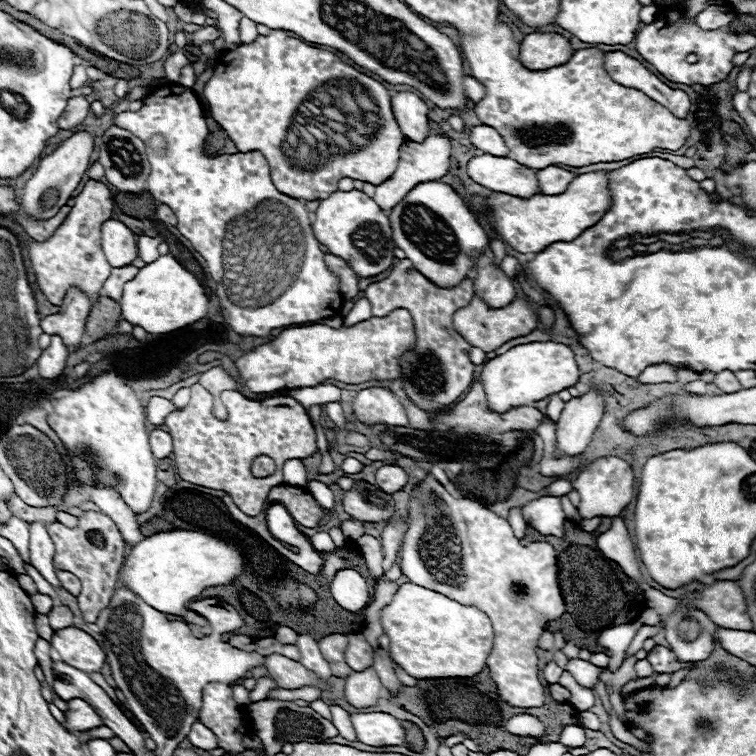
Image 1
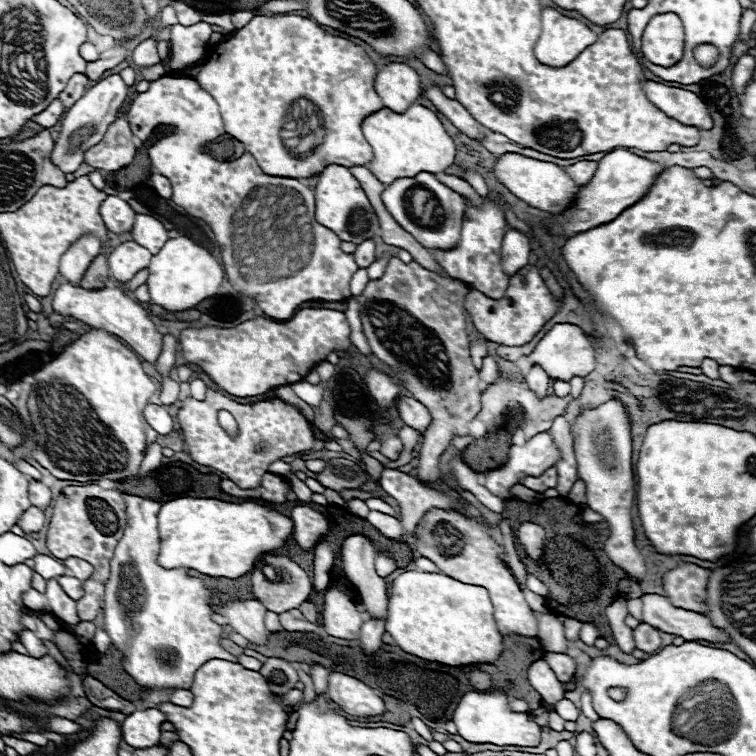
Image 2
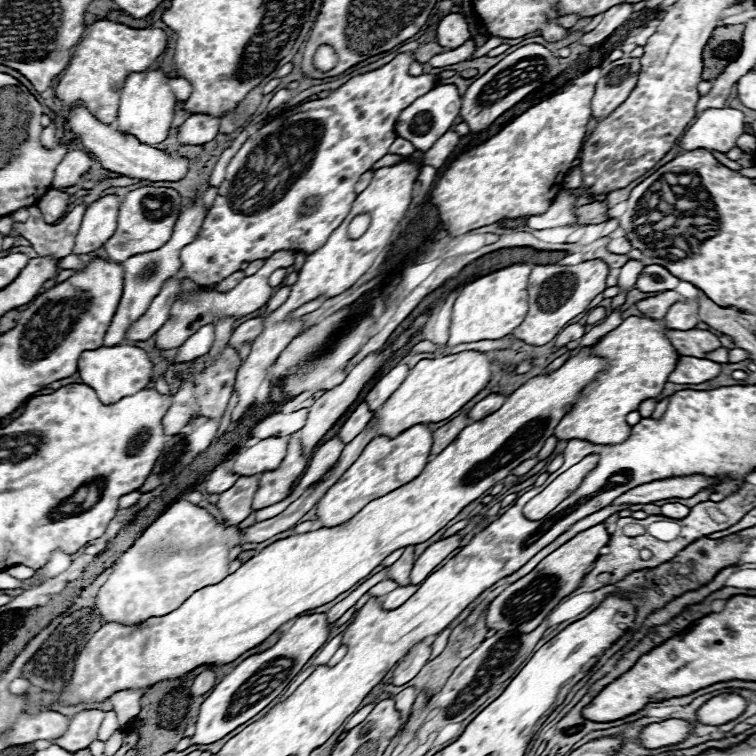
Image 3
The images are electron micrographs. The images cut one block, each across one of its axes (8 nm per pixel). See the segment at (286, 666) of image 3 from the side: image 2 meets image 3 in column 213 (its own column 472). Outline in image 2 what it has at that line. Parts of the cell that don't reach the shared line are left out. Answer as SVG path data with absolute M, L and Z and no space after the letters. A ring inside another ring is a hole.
M470 690L466 692L460 702L458 708L454 712L454 724L458 728L458 734L474 744L498 744L498 746L538 746L542 730L540 726L532 720L532 716L528 712L524 714L512 714L508 710L508 698L504 694L500 694L498 690L490 690L490 692L478 692L478 690Z

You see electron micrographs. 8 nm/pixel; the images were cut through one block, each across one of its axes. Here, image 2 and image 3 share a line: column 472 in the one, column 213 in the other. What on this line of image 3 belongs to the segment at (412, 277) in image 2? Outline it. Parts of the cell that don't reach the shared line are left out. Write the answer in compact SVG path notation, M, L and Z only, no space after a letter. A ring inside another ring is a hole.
M230 346L224 348L220 358L196 376L196 394L198 394L198 414L206 418L218 418L232 394L232 384L240 368L240 356Z

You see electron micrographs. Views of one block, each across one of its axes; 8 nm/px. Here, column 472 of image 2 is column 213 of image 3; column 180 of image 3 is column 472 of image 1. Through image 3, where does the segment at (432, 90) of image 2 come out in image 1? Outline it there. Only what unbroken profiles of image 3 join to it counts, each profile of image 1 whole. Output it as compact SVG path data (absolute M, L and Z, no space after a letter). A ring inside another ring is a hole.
M486 124L472 126L472 128L470 128L470 142L472 142L476 148L480 148L480 150L484 150L486 154L492 154L492 156L506 156L506 154L510 152L510 150L506 148L502 136L500 136L494 128L490 128L490 126L486 126Z

